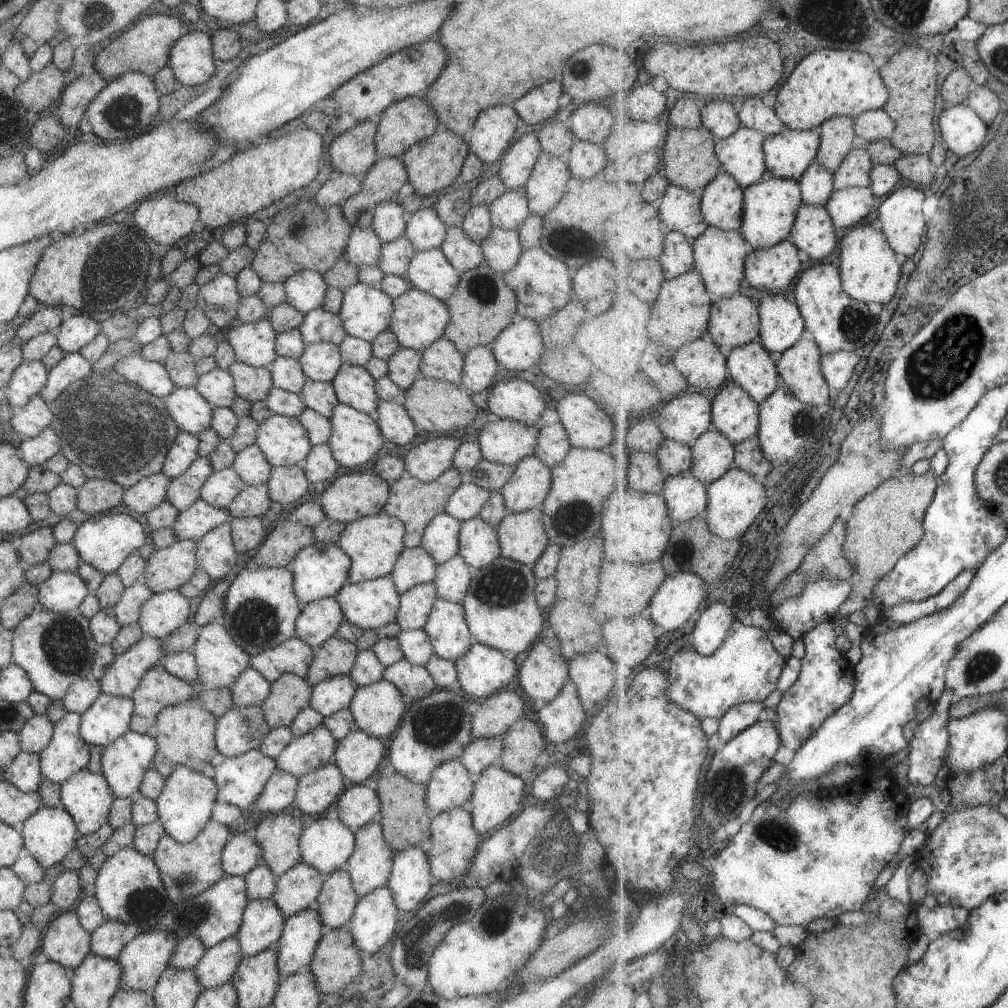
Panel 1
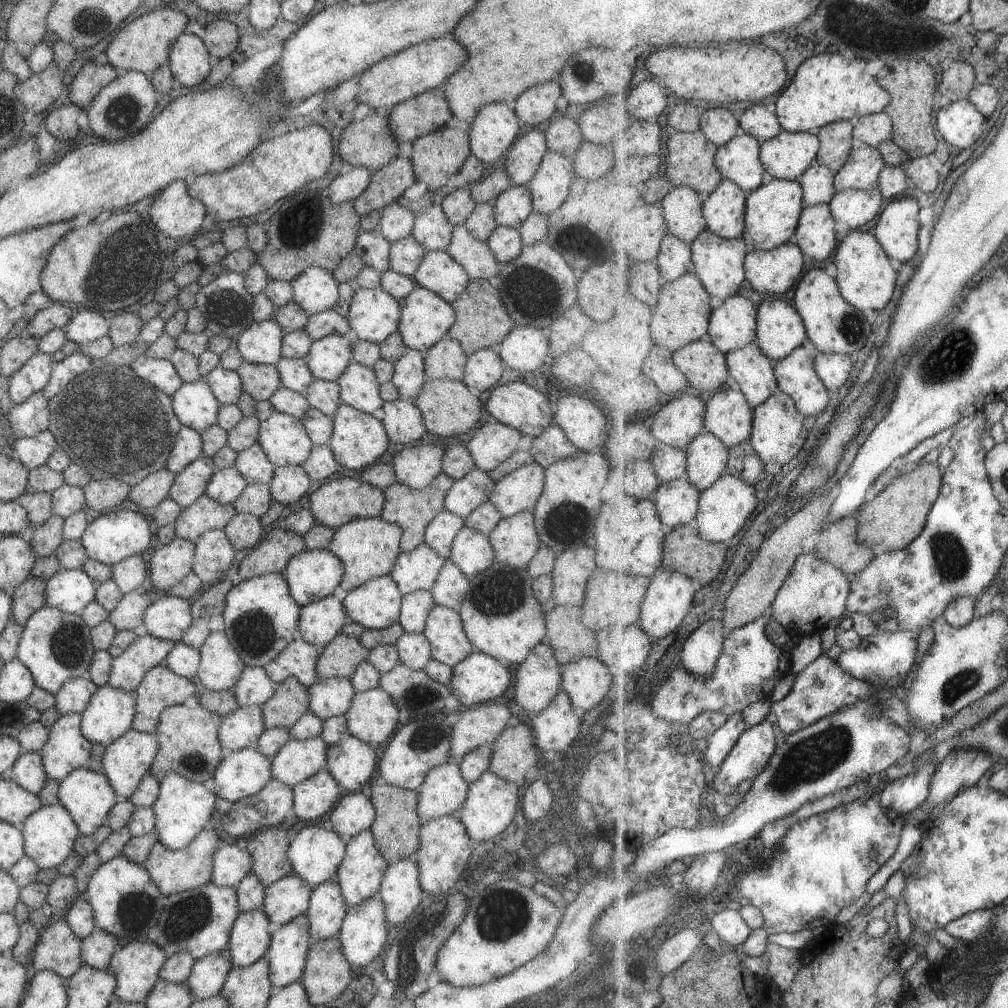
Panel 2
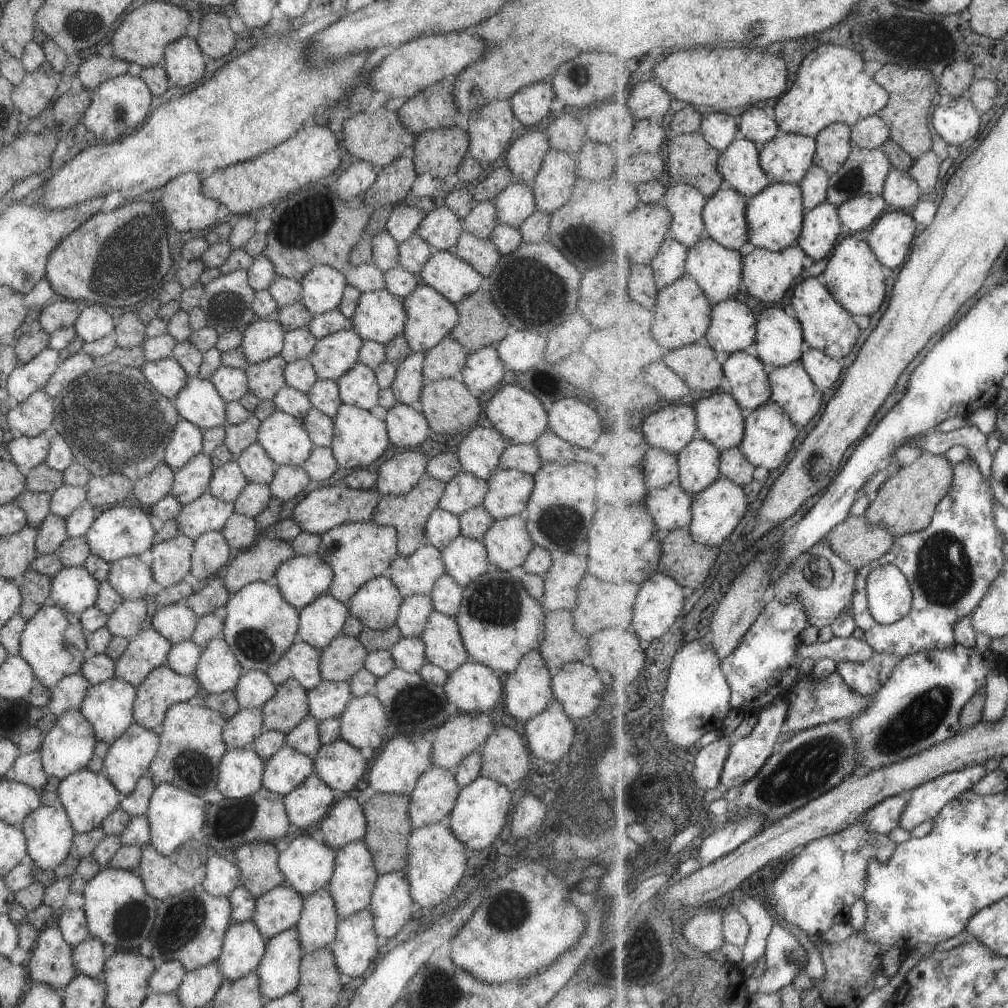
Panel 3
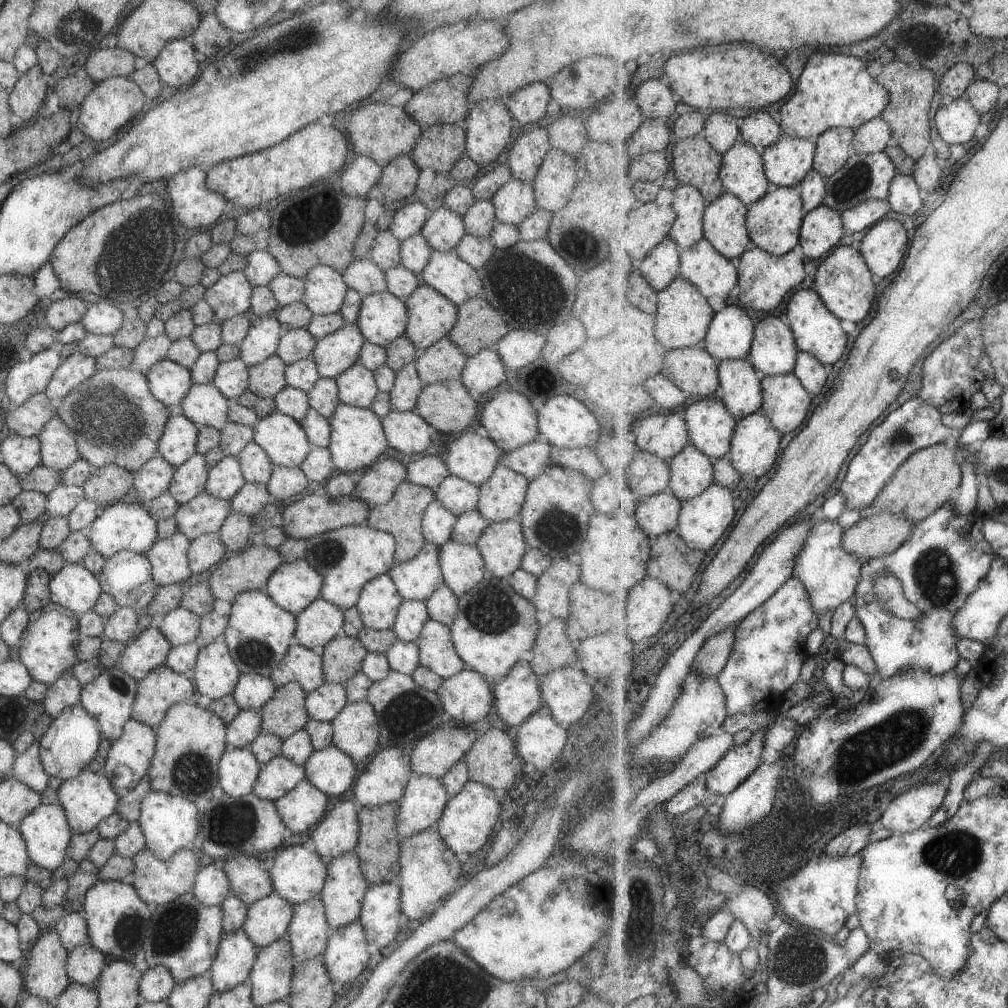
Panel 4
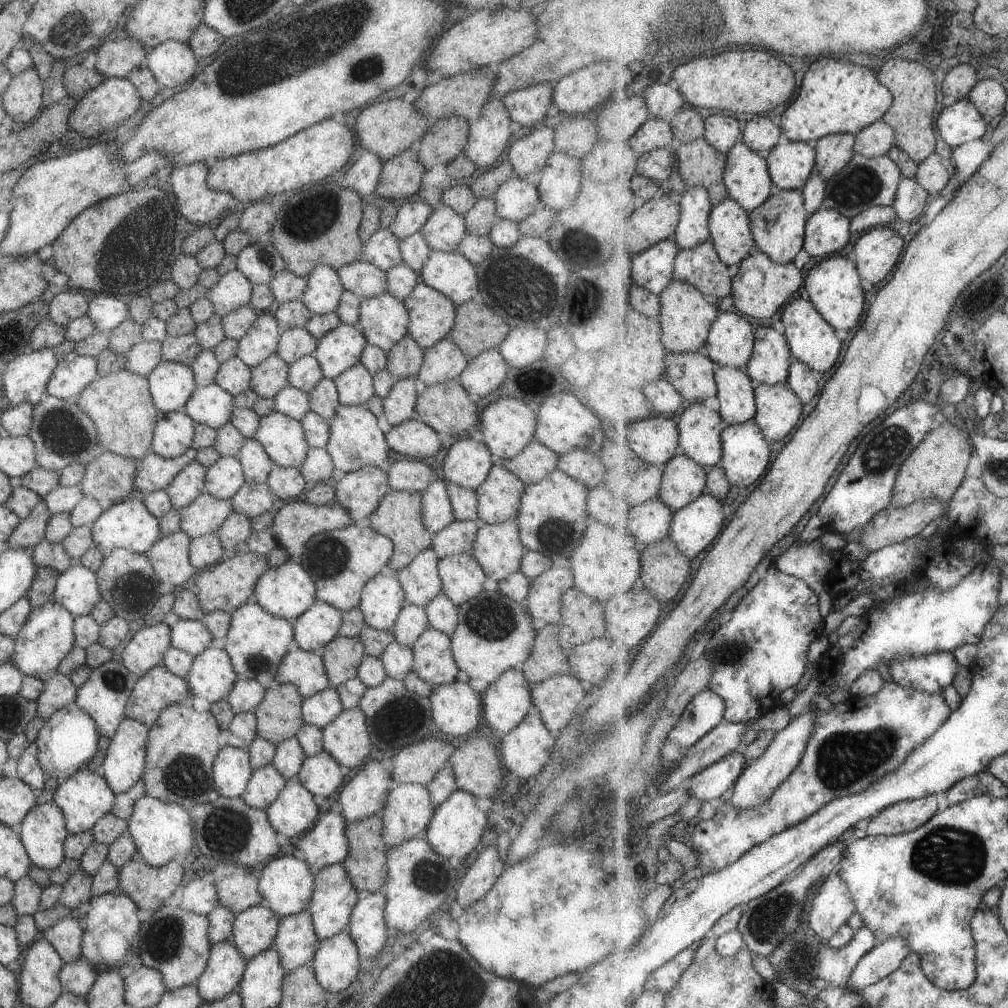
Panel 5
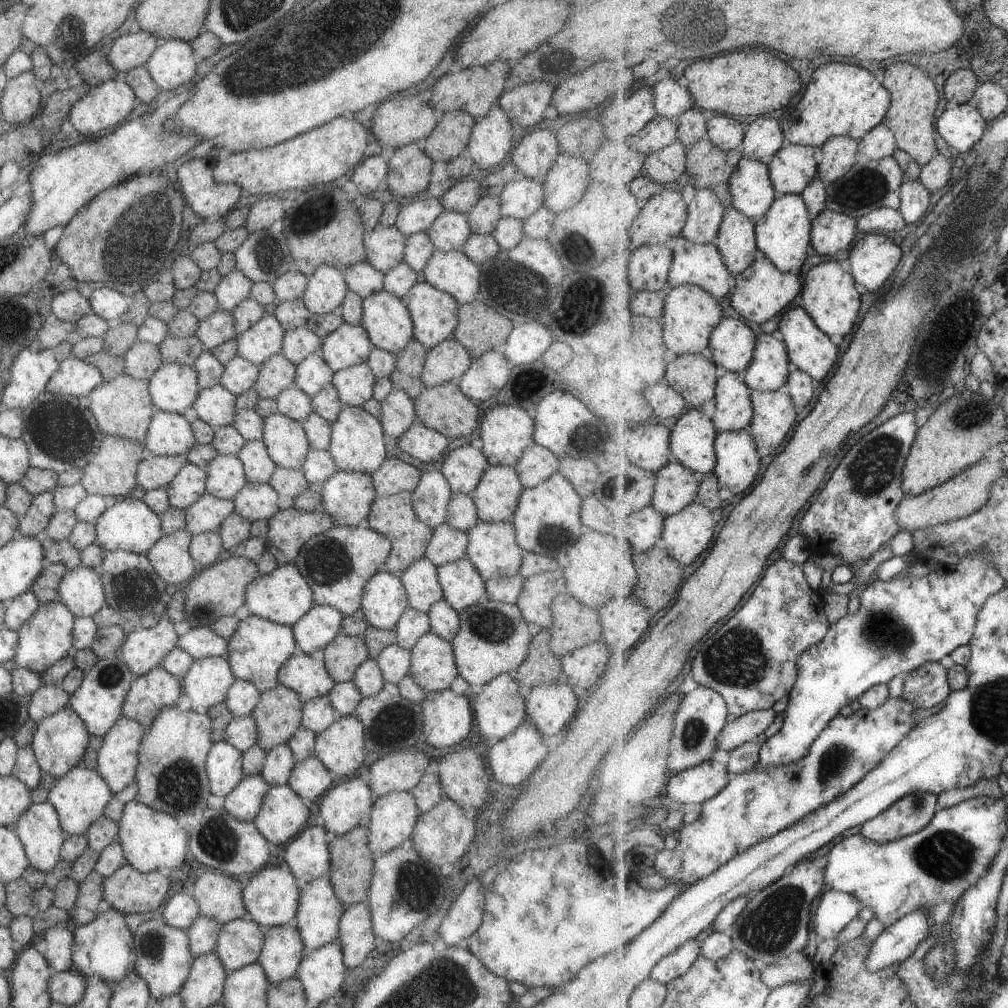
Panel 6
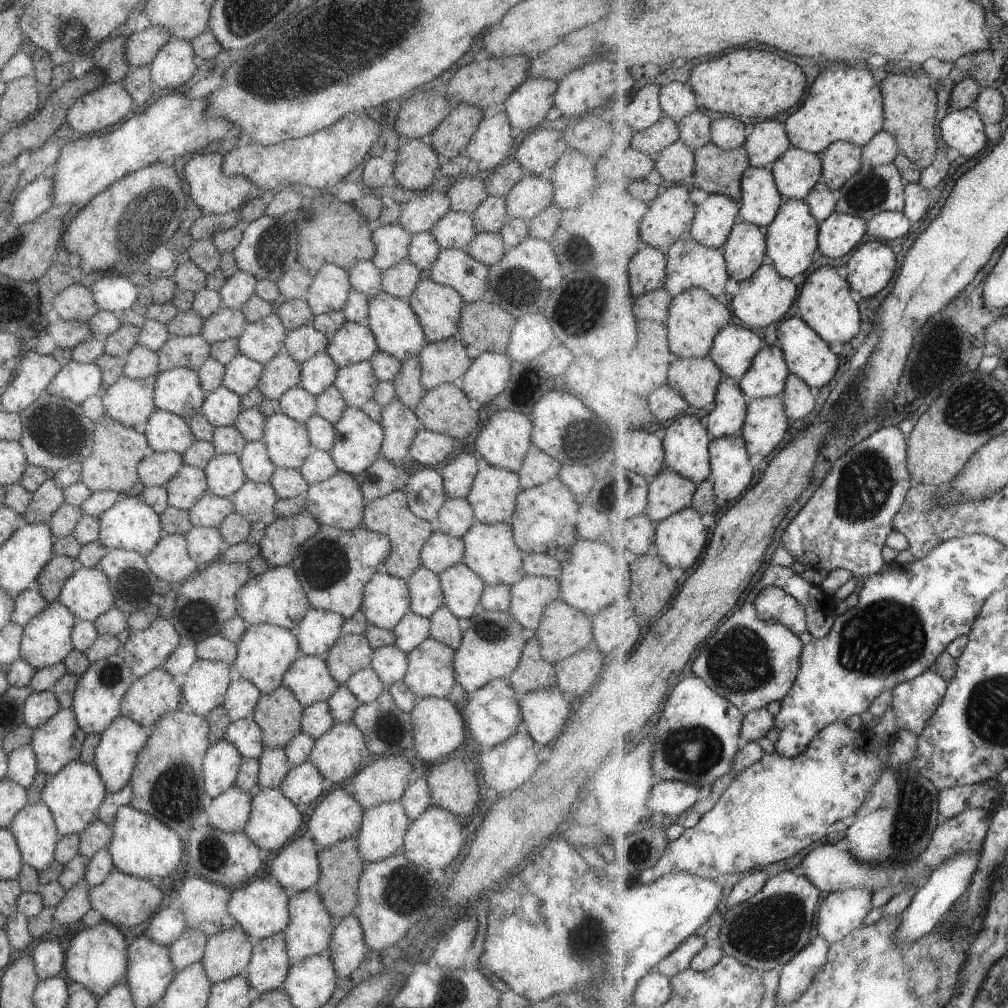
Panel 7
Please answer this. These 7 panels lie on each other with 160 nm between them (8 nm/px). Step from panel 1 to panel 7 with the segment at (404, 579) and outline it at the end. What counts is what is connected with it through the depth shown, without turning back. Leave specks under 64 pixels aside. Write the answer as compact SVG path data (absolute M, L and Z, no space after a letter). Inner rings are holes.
M425 567L416 568L406 578L409 593L409 612L427 618L442 605L438 575Z

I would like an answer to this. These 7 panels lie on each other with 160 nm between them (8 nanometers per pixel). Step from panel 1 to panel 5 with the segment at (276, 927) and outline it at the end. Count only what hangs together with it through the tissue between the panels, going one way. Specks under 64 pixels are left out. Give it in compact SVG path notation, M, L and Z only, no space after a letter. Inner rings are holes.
M229 940L212 944L207 954L207 964L194 983L203 1003L219 1000L234 992L245 964L243 956Z

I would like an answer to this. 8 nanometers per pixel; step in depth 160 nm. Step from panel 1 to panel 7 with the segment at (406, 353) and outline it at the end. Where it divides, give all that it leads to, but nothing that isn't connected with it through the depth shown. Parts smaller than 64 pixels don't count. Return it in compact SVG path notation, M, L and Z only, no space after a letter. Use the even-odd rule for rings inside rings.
M396 398L382 406L378 420L383 431L379 456L400 465L401 460L407 458L409 443L417 432L417 421L418 418L412 409Z

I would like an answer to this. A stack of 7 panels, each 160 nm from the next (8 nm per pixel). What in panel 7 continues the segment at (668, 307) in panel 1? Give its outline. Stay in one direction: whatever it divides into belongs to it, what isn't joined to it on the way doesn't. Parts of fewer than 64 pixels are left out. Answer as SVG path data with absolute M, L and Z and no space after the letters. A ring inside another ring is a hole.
M699 287L688 288L674 297L669 312L665 322L668 341L672 352L683 358L707 357L719 331L731 323L733 318L733 313L727 305L721 303L721 299Z

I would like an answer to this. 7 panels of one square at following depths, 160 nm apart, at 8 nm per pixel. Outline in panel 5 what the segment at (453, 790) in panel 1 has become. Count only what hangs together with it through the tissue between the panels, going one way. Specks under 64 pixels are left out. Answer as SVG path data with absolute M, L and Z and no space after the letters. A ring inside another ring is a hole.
M407 783L399 784L396 787L391 787L387 792L385 804L375 814L381 820L381 832L379 838L383 842L383 846L387 849L391 846L400 844L413 837L418 836L429 824L429 818L433 815L433 810L436 806L431 804L429 796L427 796L427 788L421 784Z

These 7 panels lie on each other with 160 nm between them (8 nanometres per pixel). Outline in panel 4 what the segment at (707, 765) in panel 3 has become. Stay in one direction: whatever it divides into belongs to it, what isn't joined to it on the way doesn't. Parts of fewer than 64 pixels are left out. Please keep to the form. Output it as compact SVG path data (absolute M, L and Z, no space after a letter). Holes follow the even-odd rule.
M703 773L695 782L689 783L682 791L679 791L663 808L671 818L674 818L701 804L709 794L708 774Z

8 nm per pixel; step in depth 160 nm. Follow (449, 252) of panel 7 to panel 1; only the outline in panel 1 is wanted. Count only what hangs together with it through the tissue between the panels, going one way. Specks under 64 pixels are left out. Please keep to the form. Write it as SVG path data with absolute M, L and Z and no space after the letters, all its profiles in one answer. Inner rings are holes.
M437 248L415 251L405 267L403 278L409 286L442 301L453 292L459 275Z

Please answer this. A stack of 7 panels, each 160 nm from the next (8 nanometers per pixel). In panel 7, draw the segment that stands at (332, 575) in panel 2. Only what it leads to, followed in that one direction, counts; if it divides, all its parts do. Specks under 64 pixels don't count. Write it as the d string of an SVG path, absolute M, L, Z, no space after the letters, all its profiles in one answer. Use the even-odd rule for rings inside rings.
M289 566L269 567L265 572L250 577L245 584L236 592L236 615L241 617L248 625L267 623L277 625L286 629L294 630L301 617L311 608L308 598L303 592L295 571Z

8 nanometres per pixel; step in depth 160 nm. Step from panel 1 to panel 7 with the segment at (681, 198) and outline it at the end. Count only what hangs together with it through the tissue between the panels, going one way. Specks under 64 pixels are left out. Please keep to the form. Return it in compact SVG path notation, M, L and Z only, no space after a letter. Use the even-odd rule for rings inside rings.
M709 194L697 205L689 234L698 243L723 248L733 225L738 222L740 205L722 194Z

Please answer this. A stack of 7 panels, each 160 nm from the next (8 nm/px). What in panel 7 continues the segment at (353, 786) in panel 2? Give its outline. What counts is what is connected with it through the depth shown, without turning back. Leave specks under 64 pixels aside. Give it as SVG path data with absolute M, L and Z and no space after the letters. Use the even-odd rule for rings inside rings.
M307 760L290 768L283 780L278 784L281 794L295 806L311 804L315 798L321 796L322 776Z

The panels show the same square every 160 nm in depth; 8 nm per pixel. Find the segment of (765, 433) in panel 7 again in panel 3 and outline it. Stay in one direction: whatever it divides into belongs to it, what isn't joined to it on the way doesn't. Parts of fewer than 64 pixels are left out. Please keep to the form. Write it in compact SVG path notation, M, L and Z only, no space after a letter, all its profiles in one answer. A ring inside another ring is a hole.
M803 361L768 369L772 382L772 400L780 404L802 427L807 426L823 409L823 391L807 372Z

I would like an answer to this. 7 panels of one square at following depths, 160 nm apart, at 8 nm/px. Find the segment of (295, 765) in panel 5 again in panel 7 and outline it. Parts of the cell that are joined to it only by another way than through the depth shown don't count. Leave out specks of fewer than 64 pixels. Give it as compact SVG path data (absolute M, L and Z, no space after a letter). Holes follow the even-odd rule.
M281 747L263 749L257 758L257 788L277 787L290 769Z

